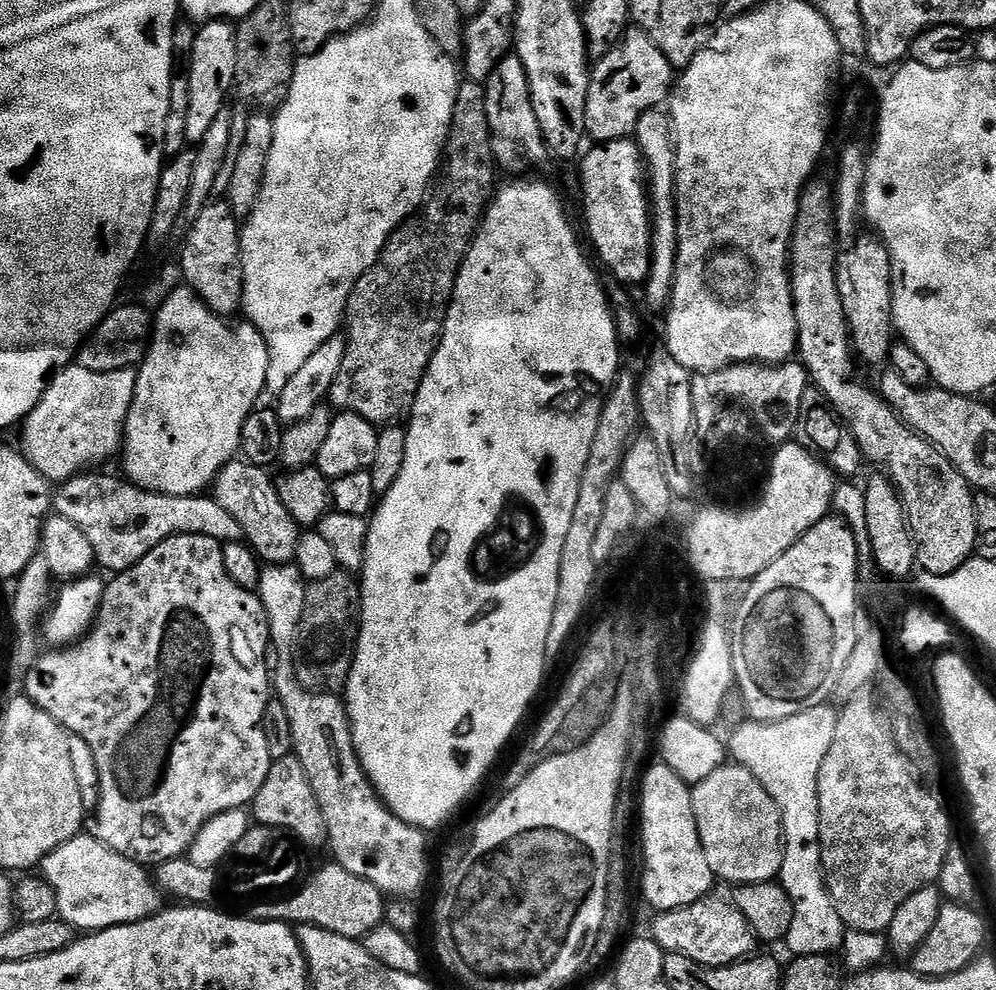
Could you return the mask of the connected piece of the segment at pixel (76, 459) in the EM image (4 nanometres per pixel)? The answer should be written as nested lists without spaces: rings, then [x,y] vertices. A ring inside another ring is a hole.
[[[78,362],[69,364],[53,376],[38,406],[22,421],[22,455],[49,482],[63,482],[85,470],[95,469],[92,468],[95,464],[121,451],[135,389],[136,372],[131,367],[95,372],[86,370]]]

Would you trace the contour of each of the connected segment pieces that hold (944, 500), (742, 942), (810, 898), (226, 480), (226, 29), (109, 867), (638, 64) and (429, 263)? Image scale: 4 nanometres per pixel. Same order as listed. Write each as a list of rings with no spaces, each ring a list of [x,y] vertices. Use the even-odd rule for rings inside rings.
[[[813,178],[808,181],[804,186],[804,191],[800,193],[800,205],[798,206],[798,214],[796,215],[796,229],[792,231],[792,243],[790,245],[790,279],[792,281],[792,301],[794,302],[794,314],[796,315],[796,346],[798,349],[799,363],[803,364],[804,369],[808,371],[809,381],[815,387],[820,389],[820,392],[831,404],[836,415],[847,424],[849,430],[852,432],[852,437],[858,442],[860,452],[863,454],[865,461],[870,465],[877,464],[877,469],[883,470],[888,479],[891,480],[892,485],[896,487],[897,492],[900,494],[900,501],[904,507],[904,513],[908,519],[908,528],[912,531],[912,543],[916,546],[916,563],[923,569],[929,576],[945,576],[954,570],[958,570],[967,560],[973,559],[976,551],[976,496],[974,489],[968,480],[956,467],[954,467],[948,459],[939,452],[930,441],[925,440],[924,437],[919,436],[913,428],[909,428],[903,420],[900,419],[899,414],[890,407],[880,395],[879,391],[868,388],[863,388],[862,385],[856,381],[856,368],[852,365],[854,361],[854,349],[852,341],[848,334],[848,319],[842,310],[842,298],[838,294],[838,282],[836,281],[836,262],[838,259],[838,237],[836,234],[836,225],[834,223],[834,188],[831,183],[828,184],[819,178]]]
[[[705,898],[685,908],[659,913],[652,924],[651,939],[665,954],[682,954],[707,968],[725,968],[749,959],[757,951],[756,931],[736,909],[735,903],[712,899]]]
[[[831,703],[819,704],[810,710],[802,710],[802,714],[790,714],[790,718],[782,718],[778,722],[762,722],[751,718],[745,719],[745,724],[740,724],[732,732],[732,737],[727,737],[726,743],[731,759],[735,761],[739,767],[750,770],[750,774],[754,774],[754,778],[758,778],[758,782],[762,782],[762,786],[766,790],[766,794],[770,794],[770,798],[774,798],[774,802],[780,811],[782,818],[782,826],[784,827],[784,857],[782,858],[782,866],[778,883],[784,887],[786,894],[790,894],[790,902],[794,906],[794,922],[790,922],[790,934],[786,941],[786,947],[792,951],[793,957],[797,956],[832,956],[839,953],[844,947],[844,933],[846,925],[842,922],[842,918],[838,914],[838,910],[834,910],[834,902],[828,893],[828,885],[824,883],[824,863],[822,862],[822,850],[820,849],[820,803],[818,802],[818,770],[822,770],[822,758],[826,758],[826,753],[830,751],[830,745],[834,742],[834,730],[838,726],[838,712]]]
[[[243,458],[230,461],[210,485],[210,494],[218,502],[218,506],[226,509],[242,526],[244,540],[265,565],[291,564],[296,559],[298,538],[302,531],[296,519],[282,506],[282,498],[278,498],[276,480],[268,477],[265,469],[248,463]]]
[[[226,20],[201,23],[192,43],[192,55],[187,65],[190,78],[190,110],[186,110],[184,138],[189,145],[199,146],[202,138],[206,138],[206,130],[210,130],[214,118],[218,118],[218,114],[225,111],[224,99],[228,96],[228,87],[231,89],[235,85],[237,62],[238,46],[233,25]]]
[[[81,834],[44,859],[42,877],[57,896],[56,916],[84,934],[133,924],[161,911],[162,893],[145,865],[110,850],[95,835]]]
[[[629,30],[606,58],[595,61],[590,75],[592,81],[586,94],[586,136],[597,144],[629,139],[642,114],[659,109],[674,87],[671,62],[658,50],[656,43],[639,30]]]
[[[465,79],[456,92],[452,111],[452,124],[448,127],[448,141],[444,143],[444,155],[438,175],[416,215],[408,217],[386,242],[376,264],[354,286],[348,299],[346,313],[346,354],[334,386],[328,391],[333,409],[354,412],[371,424],[388,426],[399,416],[411,413],[418,386],[430,366],[433,354],[438,350],[444,333],[444,319],[448,317],[448,305],[456,288],[456,275],[464,265],[472,240],[480,229],[480,221],[492,203],[497,191],[498,165],[492,153],[490,118],[486,118],[486,98],[483,83]]]

